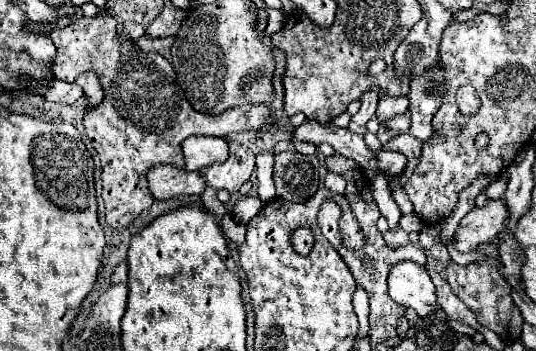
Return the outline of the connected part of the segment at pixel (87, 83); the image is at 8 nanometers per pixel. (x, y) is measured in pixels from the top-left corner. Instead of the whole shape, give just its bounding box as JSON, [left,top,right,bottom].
[75,73,103,111]

